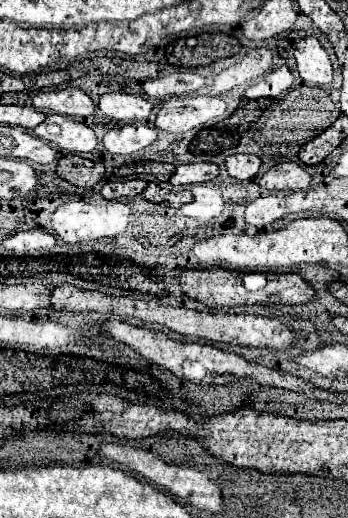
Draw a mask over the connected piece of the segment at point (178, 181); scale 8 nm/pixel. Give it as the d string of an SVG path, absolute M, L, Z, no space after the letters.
M192 163L192 165L180 165L176 173L170 177L170 185L182 187L192 183L206 183L218 177L218 165L214 163Z

